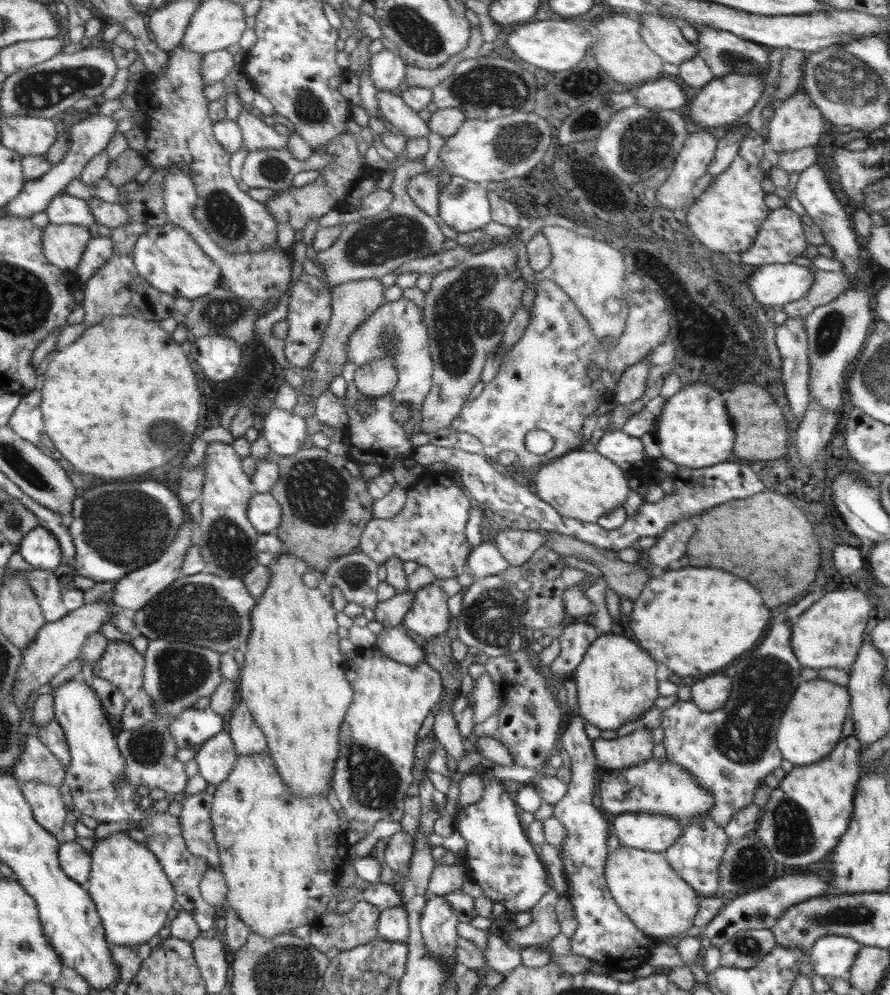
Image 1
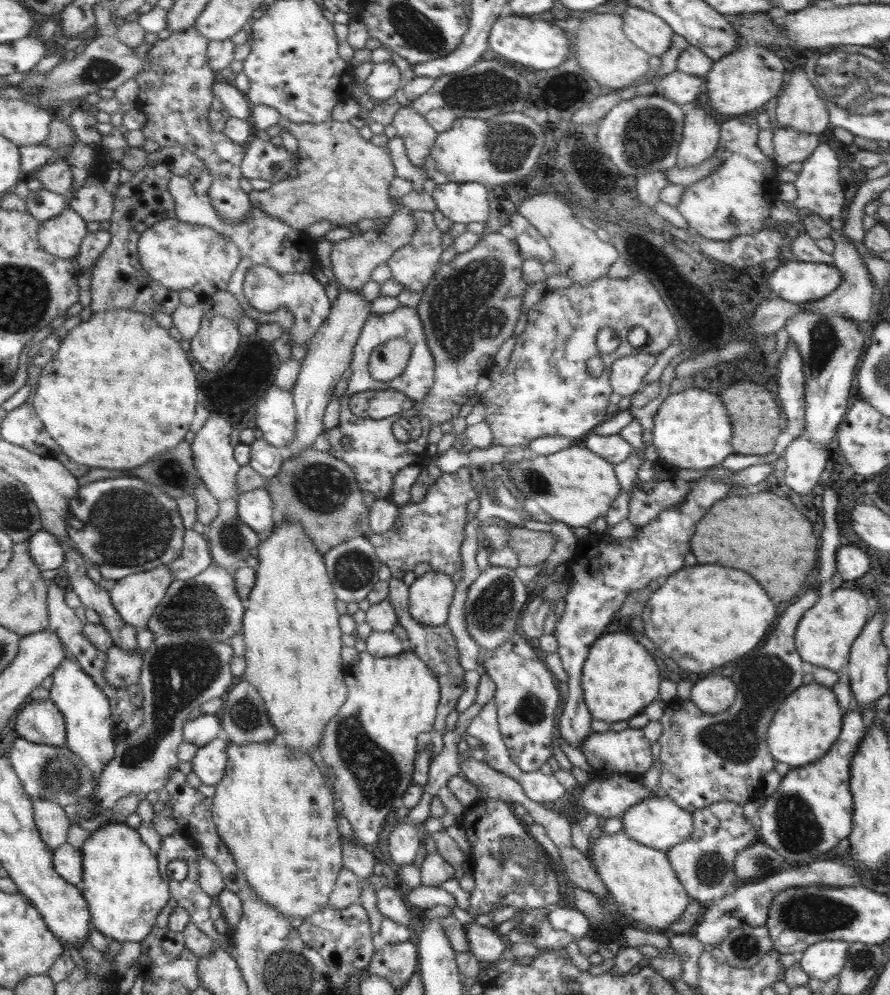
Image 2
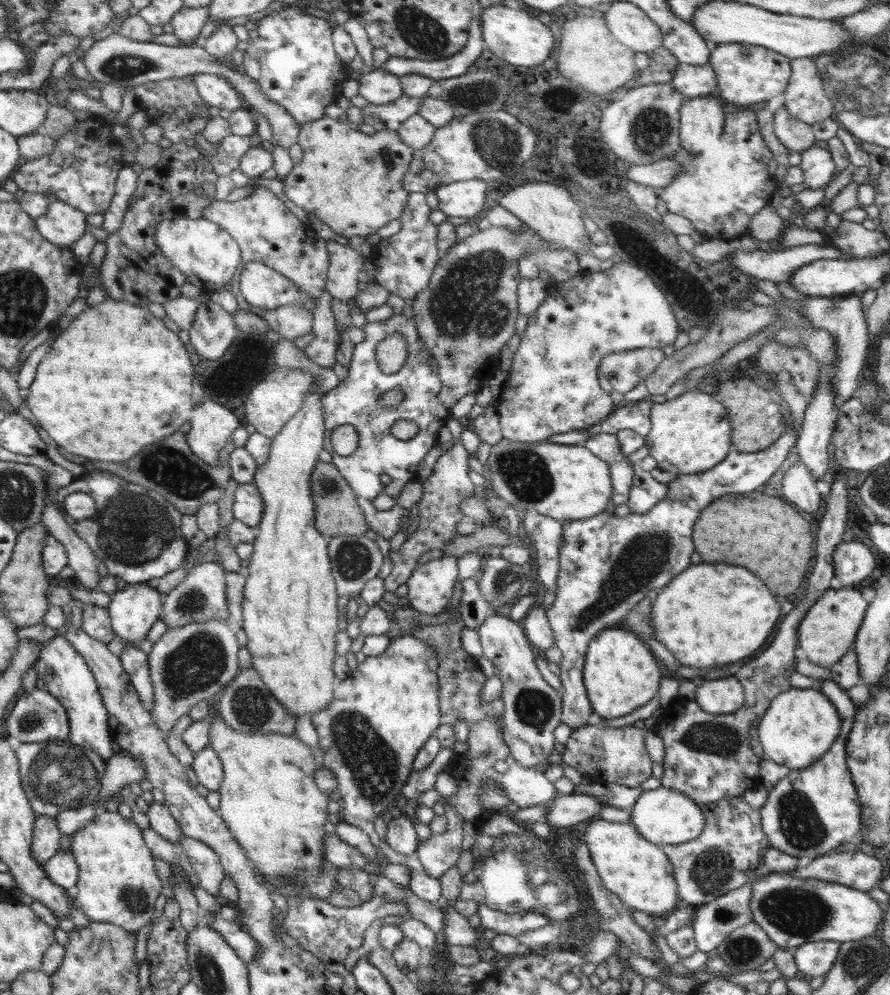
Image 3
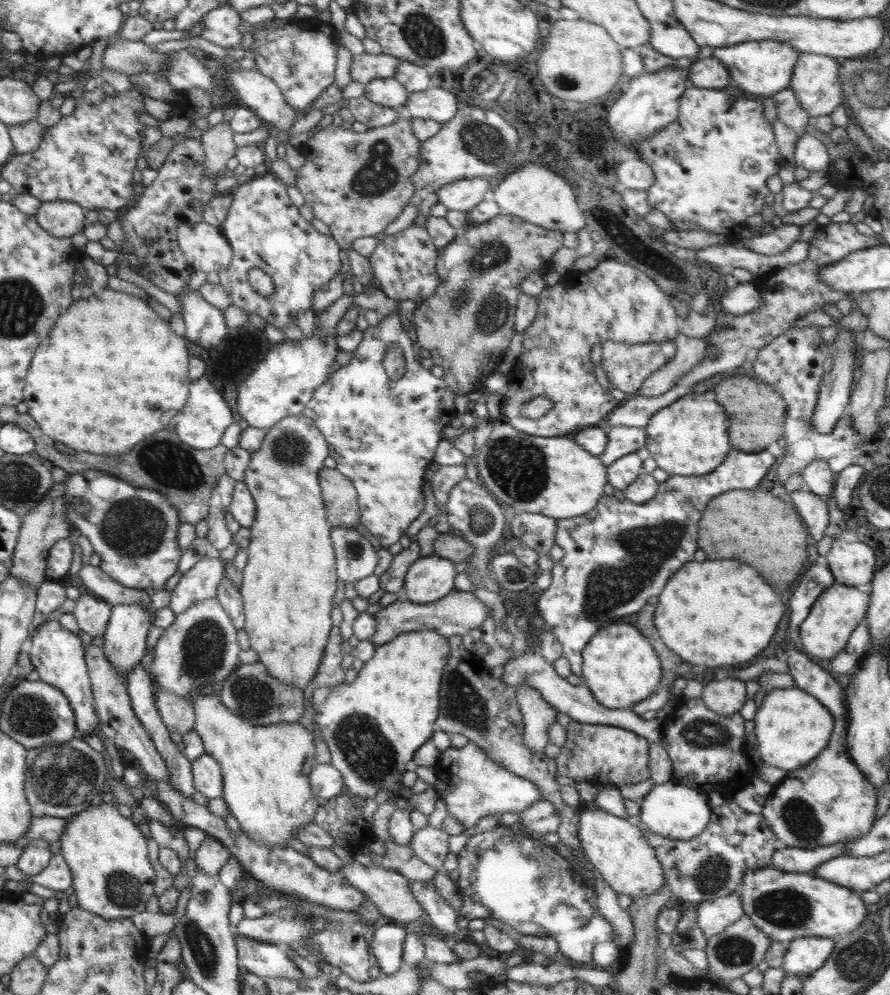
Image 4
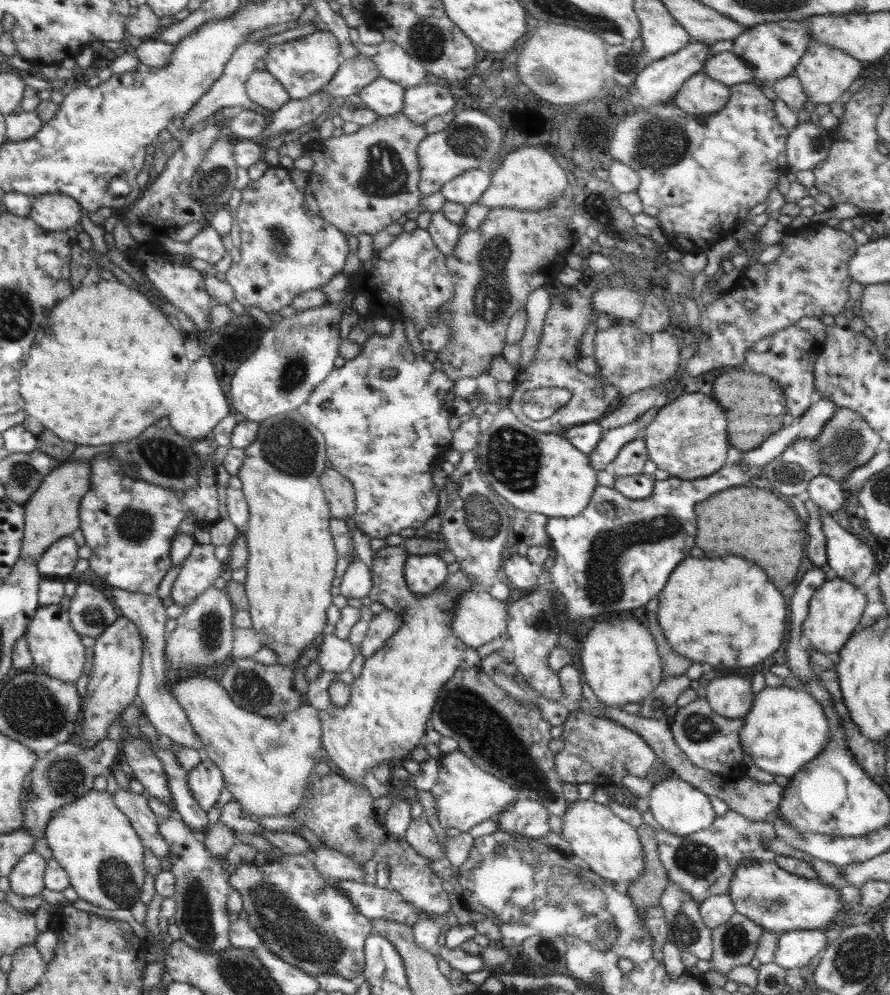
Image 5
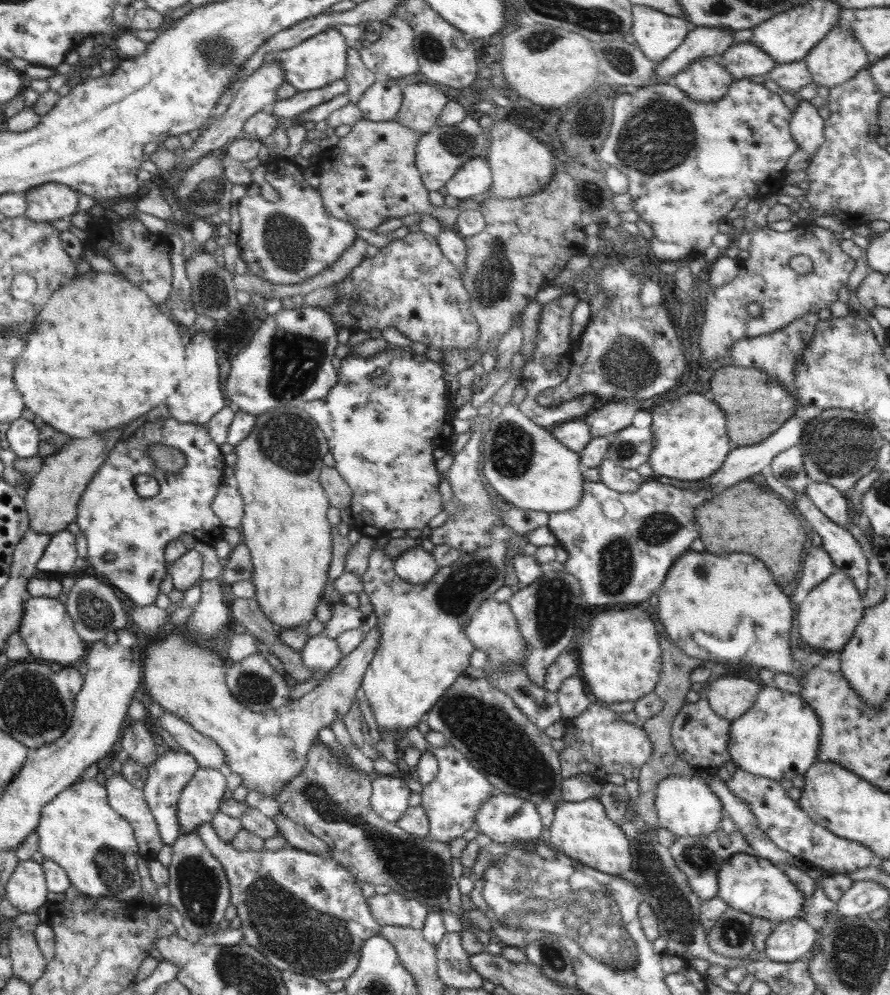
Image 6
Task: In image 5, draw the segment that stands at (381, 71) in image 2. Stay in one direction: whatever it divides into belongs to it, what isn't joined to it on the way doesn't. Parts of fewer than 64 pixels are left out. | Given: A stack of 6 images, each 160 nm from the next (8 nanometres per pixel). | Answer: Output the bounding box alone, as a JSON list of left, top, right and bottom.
[357,77,405,117]

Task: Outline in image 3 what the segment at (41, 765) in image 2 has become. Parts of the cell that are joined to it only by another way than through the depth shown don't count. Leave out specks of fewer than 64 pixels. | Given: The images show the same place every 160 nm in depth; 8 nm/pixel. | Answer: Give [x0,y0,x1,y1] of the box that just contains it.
[15,739,106,816]

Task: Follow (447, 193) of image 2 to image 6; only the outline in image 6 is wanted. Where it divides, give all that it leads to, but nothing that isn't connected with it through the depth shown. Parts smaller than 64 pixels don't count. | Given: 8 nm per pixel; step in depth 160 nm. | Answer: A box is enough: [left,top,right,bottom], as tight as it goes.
[446,157,493,198]

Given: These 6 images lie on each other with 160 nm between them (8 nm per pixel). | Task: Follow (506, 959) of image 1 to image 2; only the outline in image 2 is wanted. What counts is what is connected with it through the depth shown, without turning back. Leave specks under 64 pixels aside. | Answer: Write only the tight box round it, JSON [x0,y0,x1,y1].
[465,924,506,967]

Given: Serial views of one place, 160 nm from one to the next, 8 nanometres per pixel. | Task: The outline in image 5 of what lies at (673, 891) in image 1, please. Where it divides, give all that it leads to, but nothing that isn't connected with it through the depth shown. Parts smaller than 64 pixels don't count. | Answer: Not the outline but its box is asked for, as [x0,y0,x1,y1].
[561,799,644,884]

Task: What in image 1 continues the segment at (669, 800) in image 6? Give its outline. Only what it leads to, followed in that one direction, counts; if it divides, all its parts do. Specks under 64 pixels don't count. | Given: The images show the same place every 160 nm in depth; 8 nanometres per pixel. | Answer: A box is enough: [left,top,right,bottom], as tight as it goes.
[610,812,682,854]

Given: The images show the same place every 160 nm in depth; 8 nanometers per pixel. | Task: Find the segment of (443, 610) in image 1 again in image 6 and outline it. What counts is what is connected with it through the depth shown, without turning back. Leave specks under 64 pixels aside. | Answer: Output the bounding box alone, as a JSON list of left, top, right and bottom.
[393,546,439,585]

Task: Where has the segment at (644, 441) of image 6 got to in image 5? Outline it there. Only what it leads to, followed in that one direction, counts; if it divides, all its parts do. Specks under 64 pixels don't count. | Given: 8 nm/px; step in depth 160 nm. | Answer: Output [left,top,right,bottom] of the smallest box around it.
[609,438,648,477]

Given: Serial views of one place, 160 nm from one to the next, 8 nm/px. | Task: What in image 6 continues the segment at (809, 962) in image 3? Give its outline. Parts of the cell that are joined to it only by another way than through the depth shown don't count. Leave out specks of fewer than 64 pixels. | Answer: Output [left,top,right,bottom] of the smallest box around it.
[763,917,817,962]

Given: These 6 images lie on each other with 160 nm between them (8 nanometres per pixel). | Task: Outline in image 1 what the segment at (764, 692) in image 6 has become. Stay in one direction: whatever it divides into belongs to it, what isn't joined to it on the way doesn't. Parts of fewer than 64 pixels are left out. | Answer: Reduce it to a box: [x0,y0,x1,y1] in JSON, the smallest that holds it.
[776,678,850,765]

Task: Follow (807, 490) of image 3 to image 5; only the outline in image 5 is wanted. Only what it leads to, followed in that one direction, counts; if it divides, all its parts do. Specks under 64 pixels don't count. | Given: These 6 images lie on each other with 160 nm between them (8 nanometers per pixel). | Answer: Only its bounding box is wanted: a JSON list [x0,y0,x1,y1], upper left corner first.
[804,497,827,566]

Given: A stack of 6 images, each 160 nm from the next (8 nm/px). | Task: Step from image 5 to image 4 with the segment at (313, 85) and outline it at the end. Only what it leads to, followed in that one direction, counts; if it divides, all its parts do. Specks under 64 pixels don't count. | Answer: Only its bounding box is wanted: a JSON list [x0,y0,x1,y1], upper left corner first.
[254,22,339,114]

